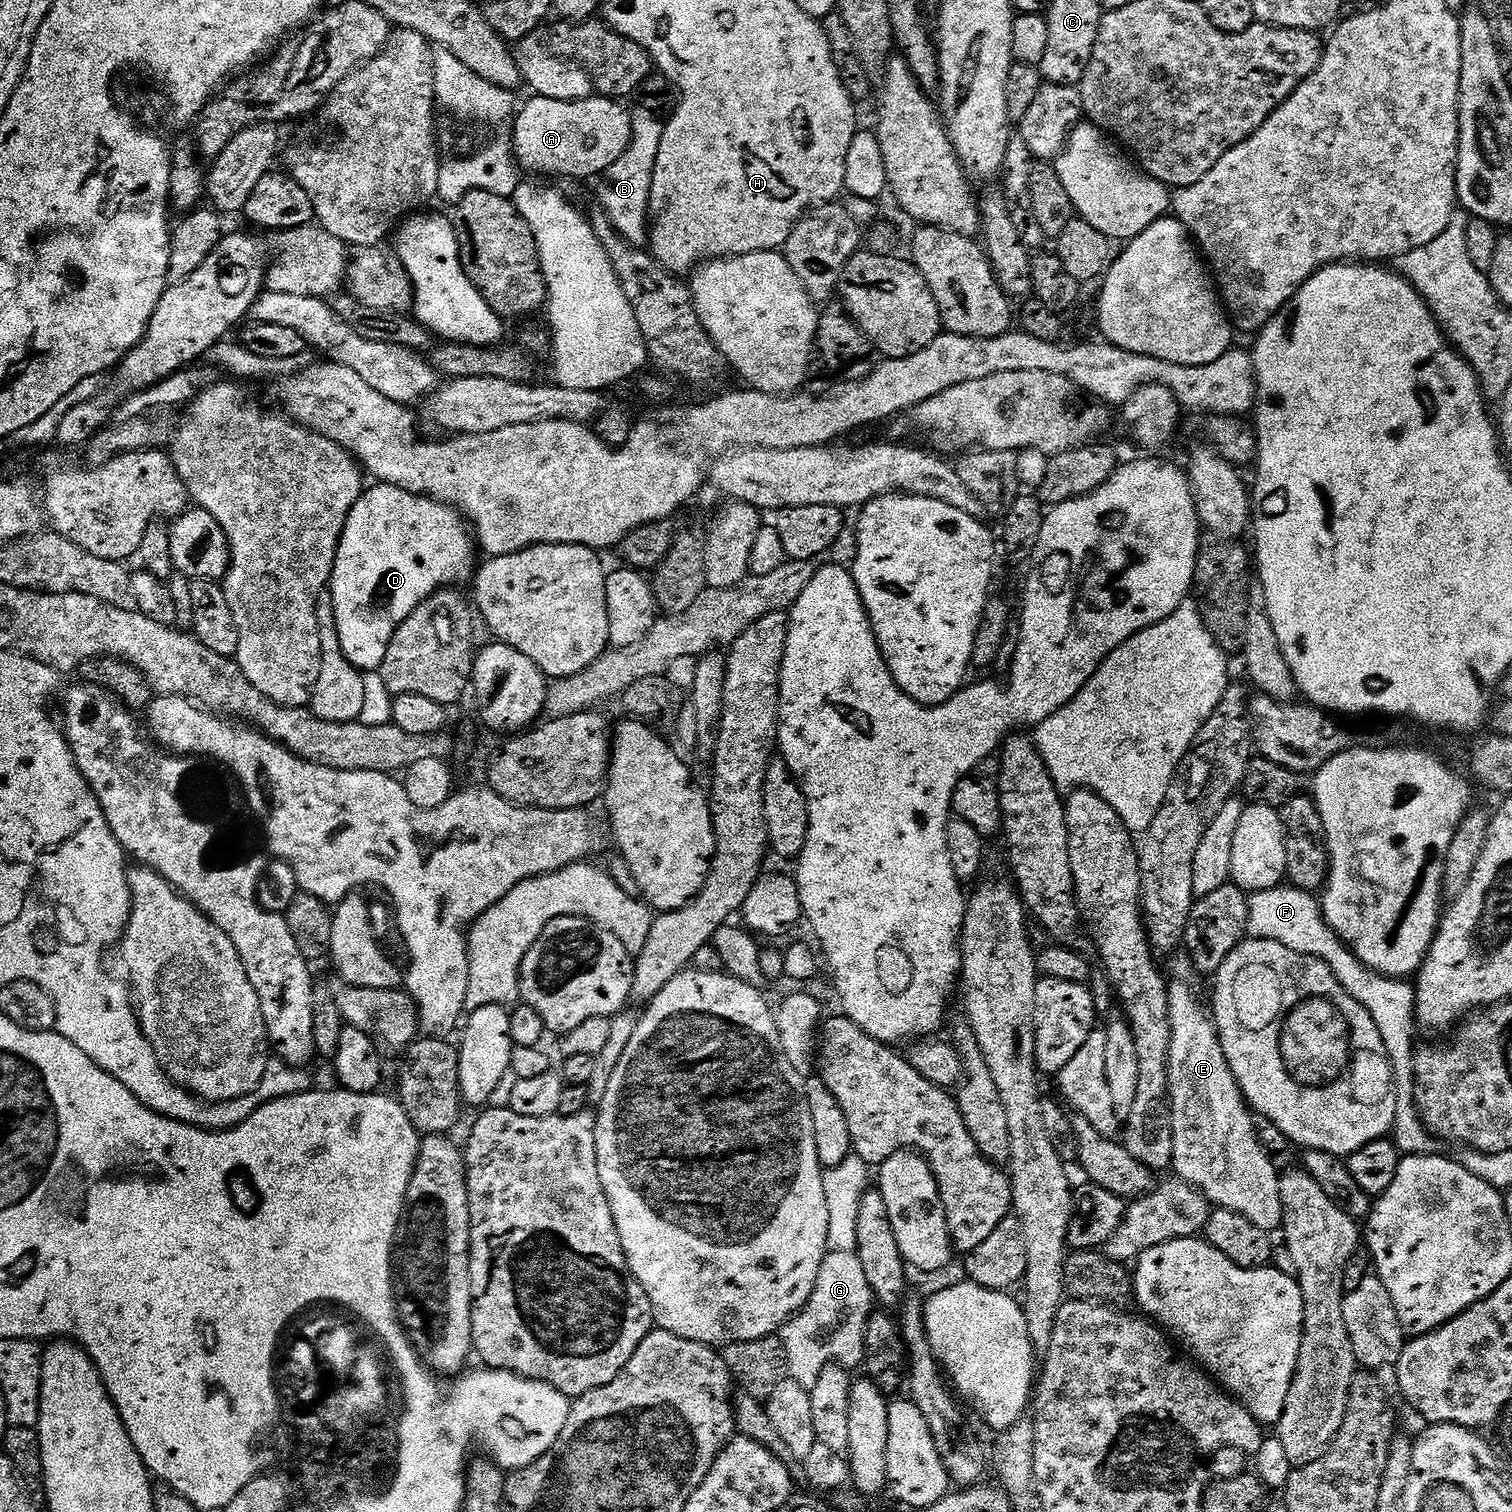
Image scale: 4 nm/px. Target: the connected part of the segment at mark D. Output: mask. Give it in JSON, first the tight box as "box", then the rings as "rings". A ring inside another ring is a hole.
{"box":[330,490,478,674],"rings":[[[364,490],[364,491],[361,491],[361,494],[360,494],[360,497],[359,497],[359,498],[358,498],[358,502],[357,502],[357,503],[356,503],[356,505],[355,505],[355,506],[354,506],[354,507],[353,507],[353,508],[352,508],[352,509],[351,509],[351,510],[350,510],[350,514],[349,514],[349,515],[348,515],[348,521],[347,521],[347,522],[346,522],[346,526],[345,526],[345,527],[344,527],[344,533],[343,533],[343,534],[342,534],[342,538],[341,538],[341,539],[340,539],[340,545],[339,545],[339,546],[338,546],[338,550],[337,550],[337,551],[336,551],[336,561],[335,561],[335,562],[334,562],[334,566],[333,566],[333,567],[332,567],[332,578],[331,578],[331,581],[330,581],[330,595],[331,595],[331,597],[332,597],[332,605],[333,605],[333,606],[334,606],[334,618],[335,618],[335,619],[336,619],[336,625],[337,625],[337,626],[338,626],[338,638],[339,638],[339,639],[340,639],[340,641],[341,641],[341,642],[342,642],[342,654],[346,654],[346,658],[347,658],[347,659],[348,659],[348,660],[349,660],[349,662],[351,662],[351,663],[352,663],[352,665],[353,665],[353,666],[355,666],[355,667],[356,667],[356,668],[358,668],[358,669],[360,669],[360,671],[361,671],[361,672],[363,672],[363,673],[365,673],[365,674],[371,674],[371,672],[372,672],[372,673],[375,673],[375,672],[376,672],[376,671],[377,671],[377,670],[379,670],[379,668],[380,668],[380,667],[381,667],[381,666],[382,666],[382,662],[383,662],[383,661],[384,661],[384,659],[385,659],[385,658],[386,658],[386,650],[387,650],[387,649],[388,649],[388,647],[389,647],[389,646],[390,646],[390,642],[391,642],[391,641],[392,641],[392,639],[393,639],[393,638],[394,638],[394,634],[395,634],[395,633],[396,633],[396,631],[397,631],[397,630],[398,630],[398,626],[399,626],[399,625],[400,625],[400,624],[401,624],[401,623],[402,623],[402,622],[406,622],[406,618],[407,618],[407,617],[408,617],[408,615],[410,615],[410,613],[412,613],[412,611],[413,611],[413,610],[415,610],[415,609],[416,609],[416,608],[417,608],[417,607],[418,607],[418,606],[419,606],[419,605],[420,605],[420,604],[421,604],[421,603],[422,603],[422,602],[423,602],[423,600],[429,600],[429,599],[430,599],[430,598],[431,598],[431,597],[432,597],[432,595],[433,595],[433,594],[435,594],[435,592],[439,592],[439,591],[441,591],[441,590],[448,590],[448,589],[451,589],[451,588],[452,588],[452,587],[453,587],[453,585],[456,585],[456,584],[464,584],[464,583],[466,583],[466,582],[467,582],[467,580],[468,580],[468,583],[469,583],[469,581],[471,581],[471,580],[472,580],[472,579],[473,579],[473,576],[474,576],[474,569],[475,569],[475,568],[476,568],[476,567],[477,567],[477,564],[478,564],[478,559],[477,559],[477,560],[476,560],[476,556],[477,556],[477,557],[478,557],[478,548],[477,548],[477,545],[476,545],[476,544],[475,544],[475,543],[474,543],[474,536],[473,536],[473,533],[472,533],[472,532],[471,532],[471,531],[470,531],[470,528],[469,528],[469,525],[468,525],[468,524],[467,524],[467,523],[466,523],[466,521],[465,521],[465,519],[464,519],[464,517],[463,517],[463,516],[461,516],[461,515],[460,515],[460,513],[459,513],[459,512],[457,512],[457,511],[456,511],[456,510],[455,510],[455,509],[453,509],[453,508],[450,508],[450,507],[445,507],[445,508],[444,508],[444,509],[443,509],[443,512],[444,512],[444,520],[443,520],[443,518],[442,518],[442,517],[440,517],[440,516],[439,516],[439,514],[438,514],[438,513],[436,513],[436,512],[435,512],[435,510],[436,510],[436,511],[437,511],[437,509],[436,509],[436,508],[435,508],[435,507],[433,507],[433,505],[432,505],[432,504],[431,504],[431,503],[428,503],[428,502],[424,502],[424,503],[420,503],[420,502],[417,502],[417,501],[416,501],[416,500],[415,500],[415,499],[412,499],[412,498],[409,498],[409,497],[408,497],[408,496],[407,496],[407,495],[404,495],[404,494],[400,494],[400,495],[397,495],[397,497],[398,497],[398,498],[397,498],[397,500],[395,500],[395,498],[394,498],[394,497],[392,497],[392,496],[391,496],[391,494],[392,494],[392,495],[393,495],[393,493],[392,493],[392,492],[391,492],[391,491],[388,491],[388,490],[380,490],[380,491],[384,491],[384,492],[368,492],[368,490]],[[444,540],[452,540],[452,580],[453,580],[453,582],[454,582],[454,583],[456,583],[456,584],[452,584],[452,580],[451,580],[451,578],[450,578],[450,577],[448,577],[448,564],[447,564],[447,560],[448,560],[448,548],[447,548],[447,546],[446,546],[446,545],[444,545]]]}

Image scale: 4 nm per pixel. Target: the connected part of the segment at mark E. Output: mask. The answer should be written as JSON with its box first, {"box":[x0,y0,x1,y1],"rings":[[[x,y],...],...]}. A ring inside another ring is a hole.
{"box":[1168,984,1283,1234],"rings":[[[1172,984],[1168,989],[1170,1014],[1170,1054],[1168,1055],[1168,1098],[1172,1106],[1174,1126],[1174,1154],[1172,1168],[1175,1175],[1203,1193],[1208,1203],[1216,1208],[1229,1208],[1254,1222],[1263,1232],[1276,1234],[1283,1222],[1282,1198],[1279,1197],[1281,1173],[1273,1158],[1256,1136],[1253,1113],[1244,1099],[1226,1062],[1213,1017],[1200,1005],[1200,1000],[1184,984]]]}

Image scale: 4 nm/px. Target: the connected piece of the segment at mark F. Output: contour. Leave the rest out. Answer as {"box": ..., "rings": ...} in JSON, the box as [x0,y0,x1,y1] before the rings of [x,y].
{"box":[1247,886,1433,1155],"rings":[[[1281,886],[1253,892],[1248,898],[1248,930],[1247,935],[1254,940],[1273,940],[1290,950],[1303,956],[1313,956],[1328,965],[1328,969],[1338,978],[1338,982],[1354,997],[1362,1007],[1368,1011],[1370,1018],[1374,1018],[1374,1026],[1378,1026],[1378,1034],[1382,1034],[1382,1046],[1386,1046],[1388,1060],[1392,1064],[1393,1088],[1396,1090],[1395,1122],[1393,1124],[1392,1140],[1403,1155],[1427,1155],[1433,1151],[1433,1137],[1429,1135],[1417,1114],[1415,1103],[1416,1075],[1414,1074],[1413,1058],[1416,1044],[1412,1042],[1412,1035],[1418,1032],[1416,1023],[1416,990],[1407,979],[1381,976],[1378,972],[1366,967],[1348,945],[1341,940],[1324,917],[1321,901],[1313,893],[1303,892],[1300,888]]]}

